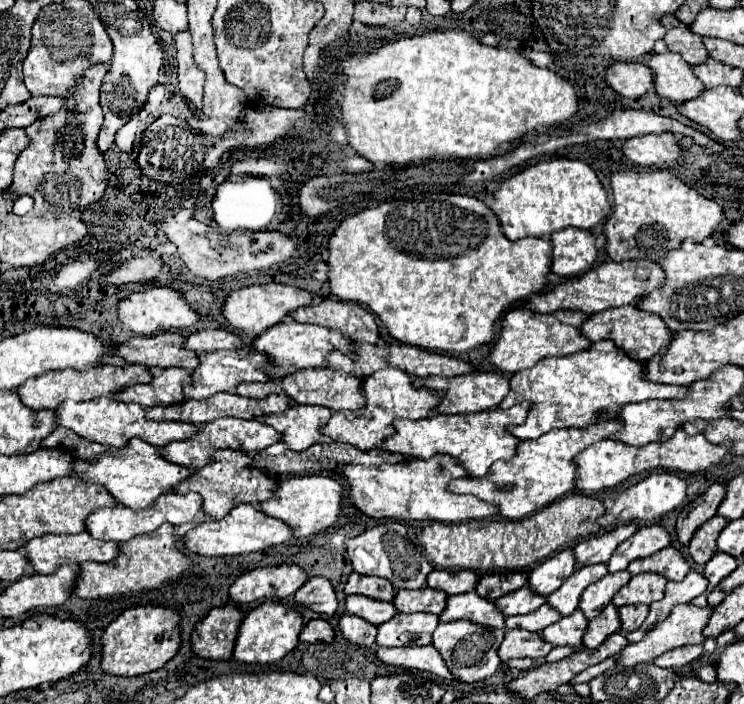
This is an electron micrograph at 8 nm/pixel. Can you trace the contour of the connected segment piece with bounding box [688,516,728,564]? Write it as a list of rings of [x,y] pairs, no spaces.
[[[714,516],[714,518],[710,518],[706,524],[702,524],[702,526],[696,530],[694,538],[692,538],[690,544],[688,544],[688,554],[692,556],[694,562],[706,564],[706,562],[718,552],[718,548],[716,548],[716,538],[718,538],[718,534],[722,532],[722,528],[724,528],[726,524],[728,524],[726,518]]]

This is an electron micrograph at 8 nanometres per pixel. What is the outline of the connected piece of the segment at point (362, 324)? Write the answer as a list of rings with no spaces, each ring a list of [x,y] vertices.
[[[326,298],[318,306],[312,304],[294,310],[292,316],[298,322],[310,322],[332,330],[340,330],[344,336],[352,340],[362,340],[368,344],[376,344],[380,340],[380,332],[374,316],[354,302]]]

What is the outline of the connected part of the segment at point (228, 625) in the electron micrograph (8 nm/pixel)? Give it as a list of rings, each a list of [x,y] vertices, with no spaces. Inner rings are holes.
[[[224,606],[210,610],[192,632],[192,652],[204,660],[228,660],[232,658],[234,640],[242,612],[236,606]]]

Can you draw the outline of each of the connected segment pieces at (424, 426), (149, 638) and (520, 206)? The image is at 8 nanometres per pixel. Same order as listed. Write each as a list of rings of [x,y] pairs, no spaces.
[[[522,402],[508,410],[490,410],[476,414],[432,414],[422,420],[396,420],[396,434],[384,440],[382,448],[390,452],[400,452],[408,458],[428,460],[434,454],[448,454],[456,458],[472,478],[486,476],[496,460],[512,460],[516,456],[516,448],[520,440],[508,432],[508,426],[518,426],[526,420],[526,412],[530,412],[530,404]]]
[[[162,606],[130,608],[122,612],[102,632],[102,658],[100,658],[102,672],[120,678],[132,678],[162,668],[178,652],[180,644],[178,620],[180,616],[176,610]]]
[[[556,158],[528,166],[502,182],[494,192],[492,210],[498,216],[506,238],[520,240],[526,236],[550,238],[556,230],[566,226],[592,230],[606,216],[610,216],[612,206],[596,172],[586,162]]]

